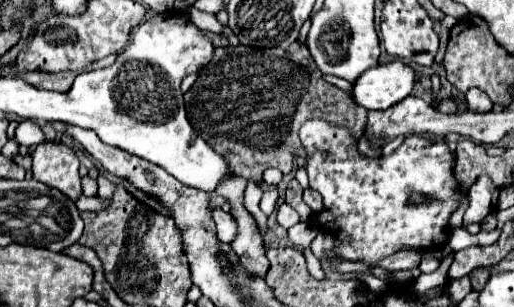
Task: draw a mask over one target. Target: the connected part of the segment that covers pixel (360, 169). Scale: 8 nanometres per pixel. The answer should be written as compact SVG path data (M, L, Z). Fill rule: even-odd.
M309 119L301 125L299 131L301 143L307 151L307 173L309 187L319 191L323 197L323 213L315 213L311 225L329 231L333 235L333 249L327 251L321 259L321 267L325 273L335 271L333 259L343 261L365 261L379 263L383 257L389 257L397 251L417 249L417 251L433 251L439 245L447 245L449 239L449 217L459 207L463 199L461 183L455 179L455 155L443 141L431 141L423 135L407 135L399 149L395 149L389 157L369 159L357 151L357 141L351 137L349 129L327 123L323 119ZM421 193L429 197L429 203L411 203L409 195Z

